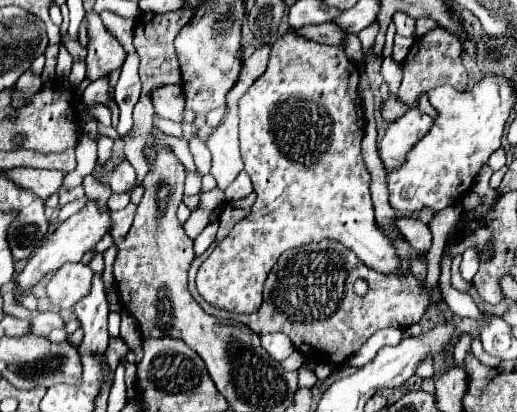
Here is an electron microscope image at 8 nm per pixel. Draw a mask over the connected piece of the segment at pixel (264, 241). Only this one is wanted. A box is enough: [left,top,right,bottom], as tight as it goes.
[196,34,402,314]

